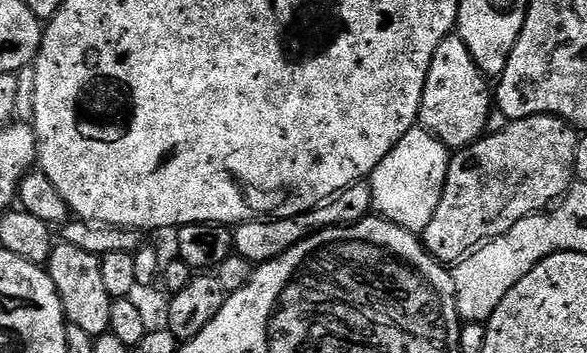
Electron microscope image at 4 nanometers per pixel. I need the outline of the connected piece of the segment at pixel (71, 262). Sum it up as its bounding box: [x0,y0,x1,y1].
[48,242,111,337]

